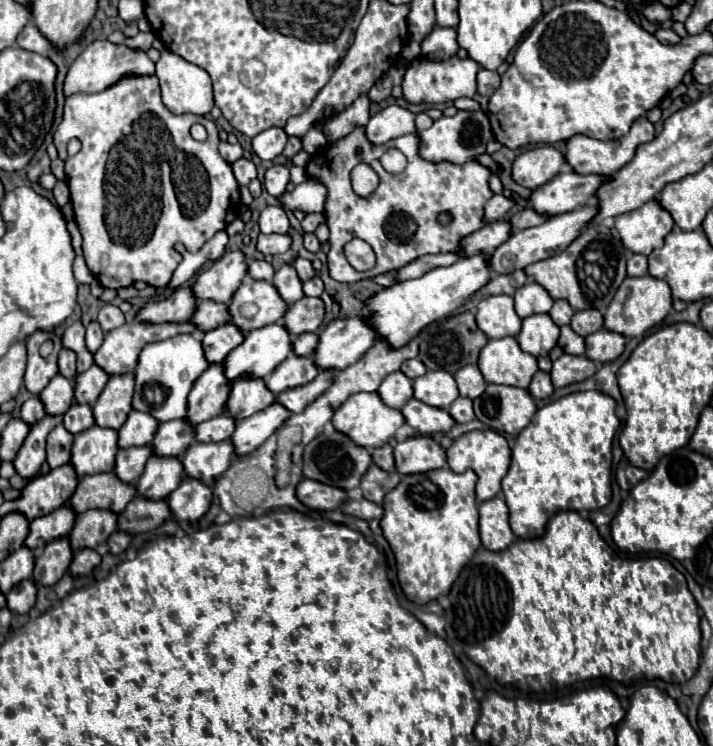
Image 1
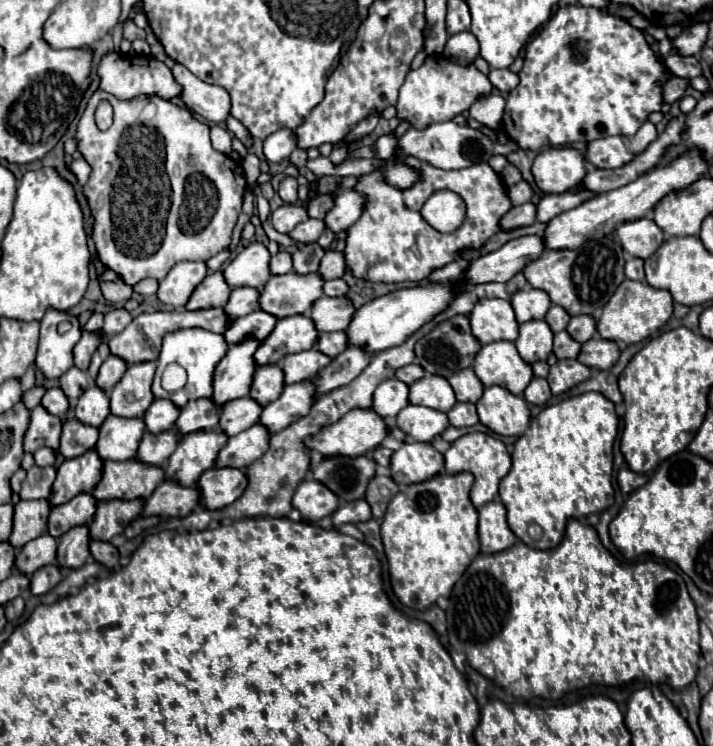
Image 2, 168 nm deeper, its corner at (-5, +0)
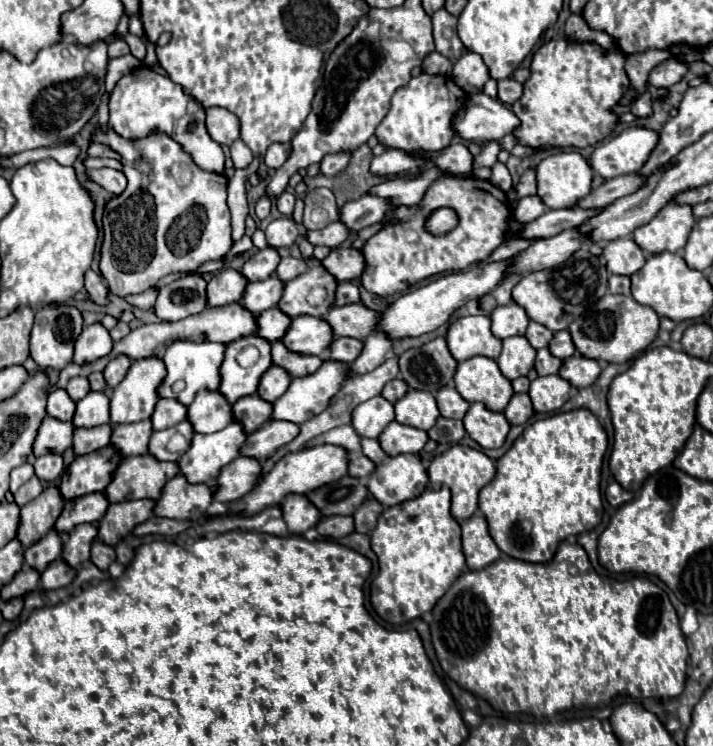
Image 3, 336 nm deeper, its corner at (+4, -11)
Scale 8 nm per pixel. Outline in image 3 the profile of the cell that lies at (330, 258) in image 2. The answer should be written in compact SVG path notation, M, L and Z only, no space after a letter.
M337 248L331 250L331 254L323 260L325 268L329 268L329 272L333 272L333 276L337 276L339 282L343 280L359 280L365 268L365 258L363 252L357 248Z

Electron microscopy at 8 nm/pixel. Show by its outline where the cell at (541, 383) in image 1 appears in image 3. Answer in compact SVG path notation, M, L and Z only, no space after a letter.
M513 394L509 404L503 410L503 416L509 424L525 424L533 416L533 406L527 394Z

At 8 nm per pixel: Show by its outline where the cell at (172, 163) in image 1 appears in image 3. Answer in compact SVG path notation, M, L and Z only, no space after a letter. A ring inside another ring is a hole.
M97 126L93 132L95 142L105 142L121 154L123 172L129 180L125 192L107 204L107 218L103 218L103 246L99 268L109 286L117 296L141 294L155 286L167 274L185 274L195 270L207 260L221 258L233 244L231 240L231 214L227 208L227 178L223 174L211 174L197 168L189 154L181 152L181 146L169 136L147 136L145 140L125 140L111 128L107 134ZM129 204L129 212L125 210ZM193 208L199 208L197 216L189 216Z

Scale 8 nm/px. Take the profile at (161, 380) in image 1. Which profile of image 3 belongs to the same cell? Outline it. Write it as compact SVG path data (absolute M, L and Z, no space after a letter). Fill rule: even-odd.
M181 340L173 342L173 344L167 348L165 356L163 356L163 362L165 362L165 366L167 366L167 376L165 376L165 380L163 380L161 388L159 388L159 396L163 396L163 398L173 396L173 398L181 400L181 404L189 406L189 404L193 402L195 394L197 394L201 388L217 390L219 384L221 384L219 368L221 368L223 358L225 358L225 348L227 348L227 346L225 346L225 344L219 344L219 342L181 342ZM177 380L183 380L187 386L185 386L183 392L173 394L171 386L173 386L173 382L177 382Z

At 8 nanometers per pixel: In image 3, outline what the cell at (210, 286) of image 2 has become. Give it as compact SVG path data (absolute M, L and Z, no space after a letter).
M233 268L221 270L209 280L209 288L207 288L209 306L239 302L243 298L247 284L249 280L239 270L233 270Z

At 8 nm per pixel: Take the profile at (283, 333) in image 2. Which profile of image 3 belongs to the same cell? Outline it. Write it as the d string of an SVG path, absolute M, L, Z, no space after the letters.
M297 316L283 340L293 348L293 352L323 356L335 340L335 334L325 318Z

